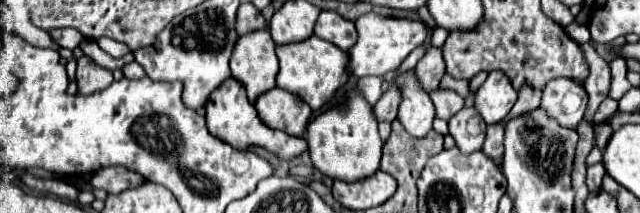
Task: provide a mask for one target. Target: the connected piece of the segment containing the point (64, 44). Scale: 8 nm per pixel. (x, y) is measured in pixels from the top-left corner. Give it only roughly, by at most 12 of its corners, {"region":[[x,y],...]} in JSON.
{"region":[[73,28],[49,30],[59,48],[77,48],[83,34]]}

